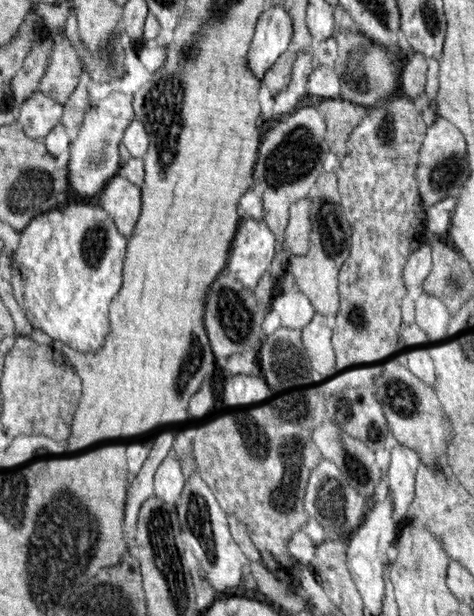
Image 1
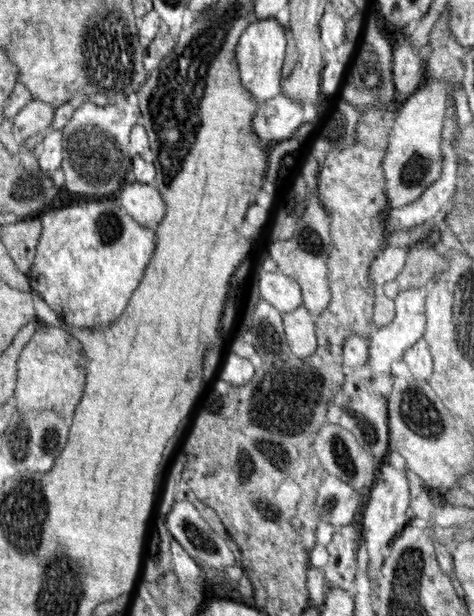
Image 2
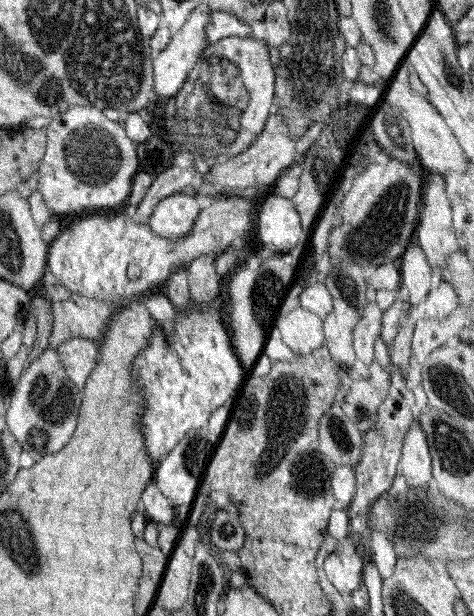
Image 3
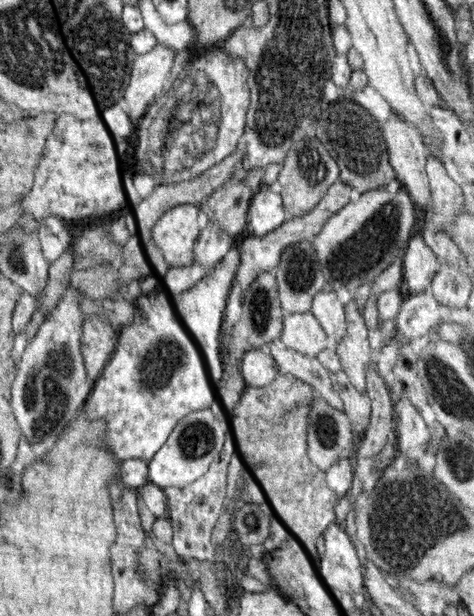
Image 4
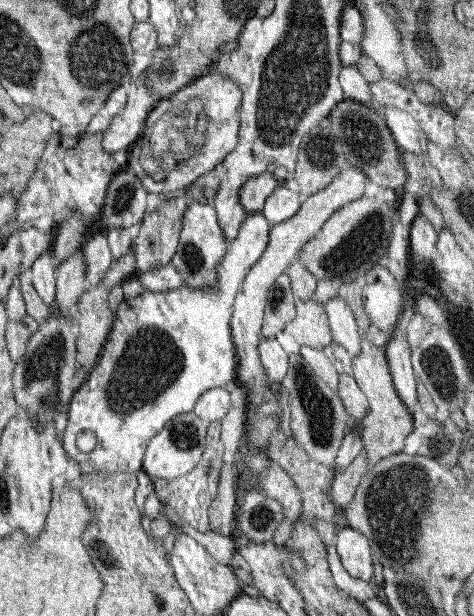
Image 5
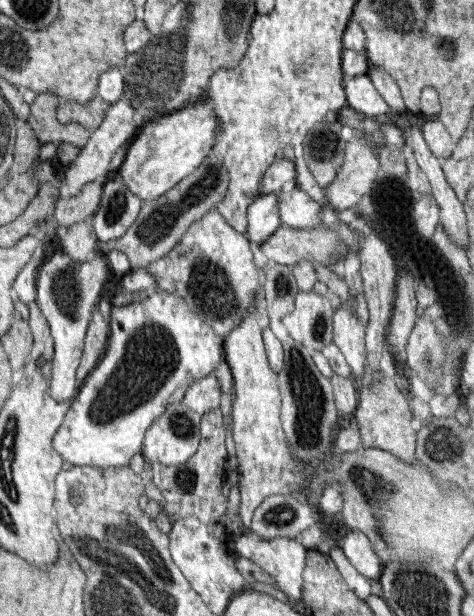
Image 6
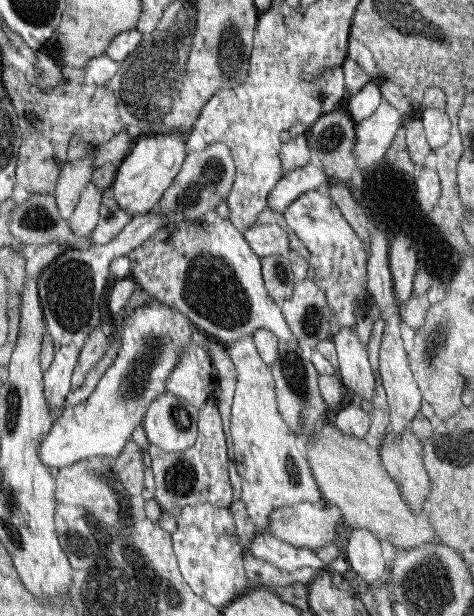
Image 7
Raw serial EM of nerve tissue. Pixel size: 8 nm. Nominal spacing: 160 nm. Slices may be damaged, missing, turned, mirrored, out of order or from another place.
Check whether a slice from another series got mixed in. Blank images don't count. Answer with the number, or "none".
none

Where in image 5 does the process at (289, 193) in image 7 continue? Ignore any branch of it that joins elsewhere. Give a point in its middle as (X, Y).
(166, 349)

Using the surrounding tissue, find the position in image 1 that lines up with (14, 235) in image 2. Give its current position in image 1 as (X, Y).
(7, 242)

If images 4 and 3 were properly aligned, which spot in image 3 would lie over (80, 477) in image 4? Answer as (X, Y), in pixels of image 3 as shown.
(84, 485)

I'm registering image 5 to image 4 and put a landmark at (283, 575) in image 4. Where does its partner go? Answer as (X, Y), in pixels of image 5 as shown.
(274, 579)

